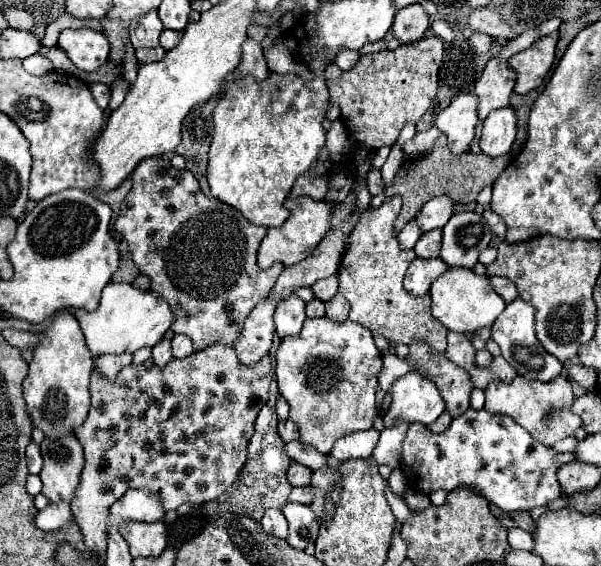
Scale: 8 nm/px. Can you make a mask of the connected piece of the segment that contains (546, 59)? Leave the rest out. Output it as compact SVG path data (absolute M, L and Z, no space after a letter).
M553 33L549 37L543 37L541 41L535 41L529 49L513 55L507 63L517 73L515 81L515 93L525 95L531 89L537 89L543 81L543 77L551 71L555 61L555 45L557 45L559 33Z

